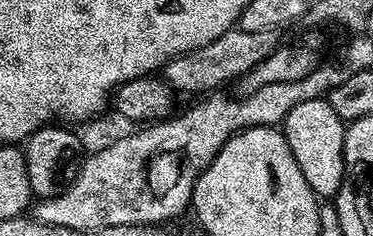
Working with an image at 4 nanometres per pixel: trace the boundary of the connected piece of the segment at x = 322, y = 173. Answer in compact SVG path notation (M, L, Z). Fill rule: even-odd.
M320 96L317 99L305 99L305 103L297 103L297 107L293 107L293 111L289 111L283 120L281 132L289 143L289 151L293 151L293 159L297 159L297 167L301 167L301 175L305 175L305 183L309 183L316 197L336 197L345 171L345 123L337 111L333 111L330 100Z

